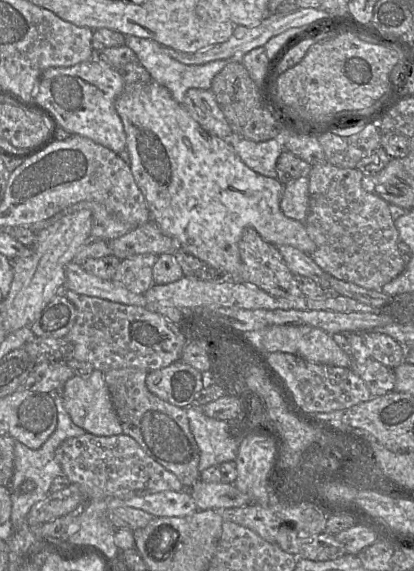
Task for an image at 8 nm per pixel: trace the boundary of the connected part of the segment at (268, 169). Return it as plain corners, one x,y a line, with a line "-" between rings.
241,138
231,144
241,160
254,172
269,178
277,178
276,163
283,151
278,139
256,142

